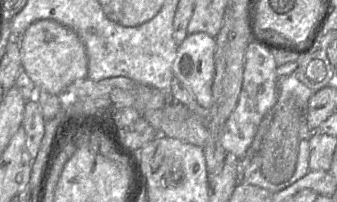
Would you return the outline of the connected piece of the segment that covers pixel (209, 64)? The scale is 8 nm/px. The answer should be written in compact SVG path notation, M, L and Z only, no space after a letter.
M205 32L188 34L179 45L173 63L173 76L191 90L204 109L213 105L211 93L215 75L216 39Z

